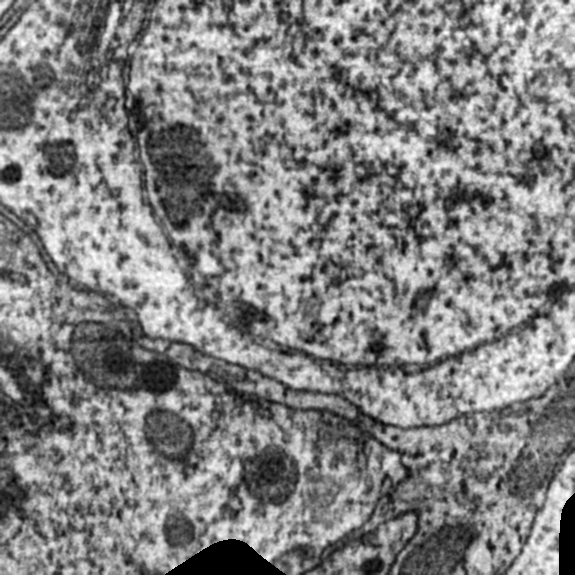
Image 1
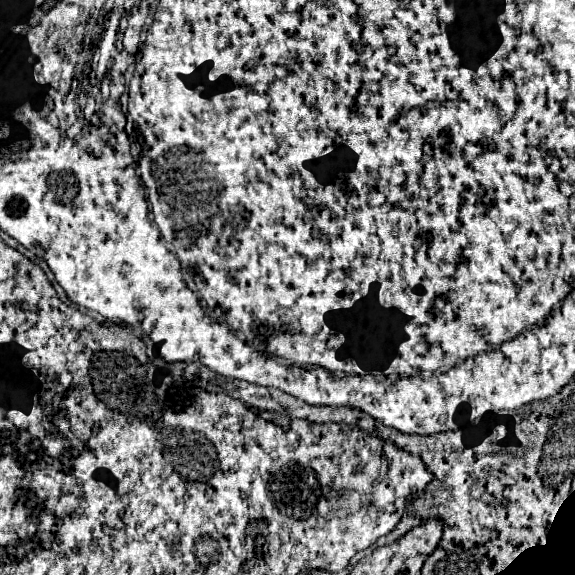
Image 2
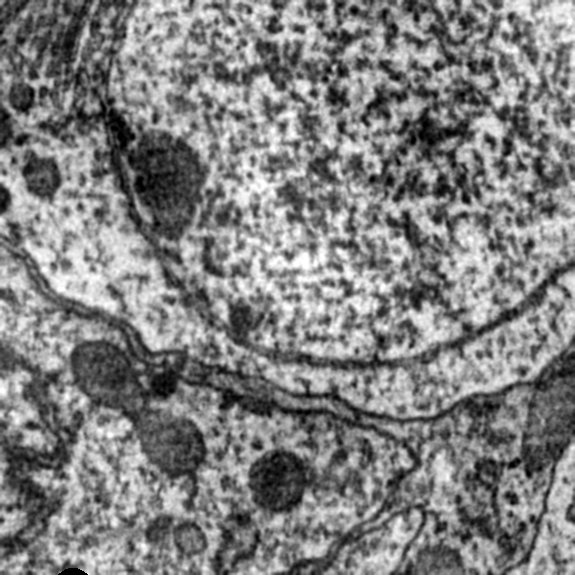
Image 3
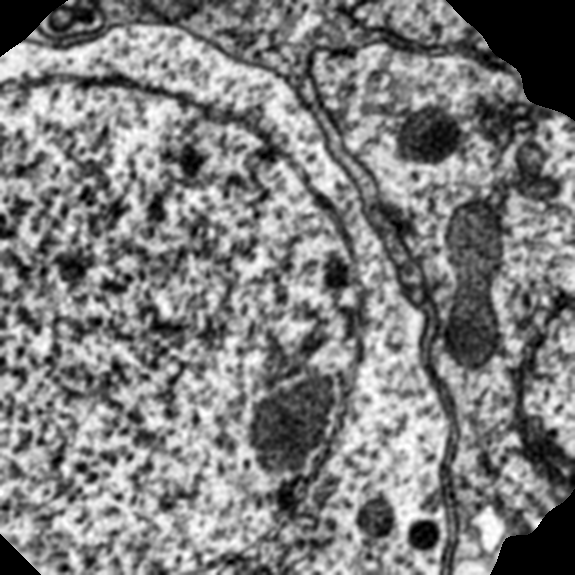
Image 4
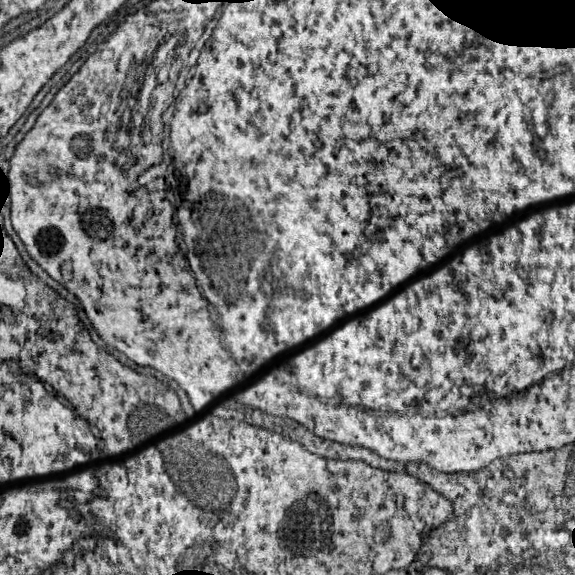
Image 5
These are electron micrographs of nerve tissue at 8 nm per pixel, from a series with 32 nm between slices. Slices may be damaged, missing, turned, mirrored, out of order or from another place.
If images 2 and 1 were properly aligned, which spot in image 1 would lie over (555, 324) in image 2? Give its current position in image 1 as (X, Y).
(541, 327)

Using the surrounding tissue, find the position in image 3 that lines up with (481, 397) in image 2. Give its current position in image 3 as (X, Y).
(462, 383)

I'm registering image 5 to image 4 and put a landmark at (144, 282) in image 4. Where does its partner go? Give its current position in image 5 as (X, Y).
(432, 252)

